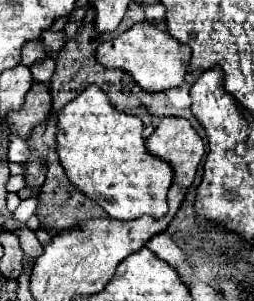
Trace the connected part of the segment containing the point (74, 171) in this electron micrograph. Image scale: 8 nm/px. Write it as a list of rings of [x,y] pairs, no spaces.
[[[89,85],[57,115],[57,151],[73,185],[97,201],[113,219],[131,221],[143,215],[161,219],[167,213],[167,189],[175,171],[167,161],[151,157],[143,139],[143,123],[137,115],[117,111],[107,95]]]

